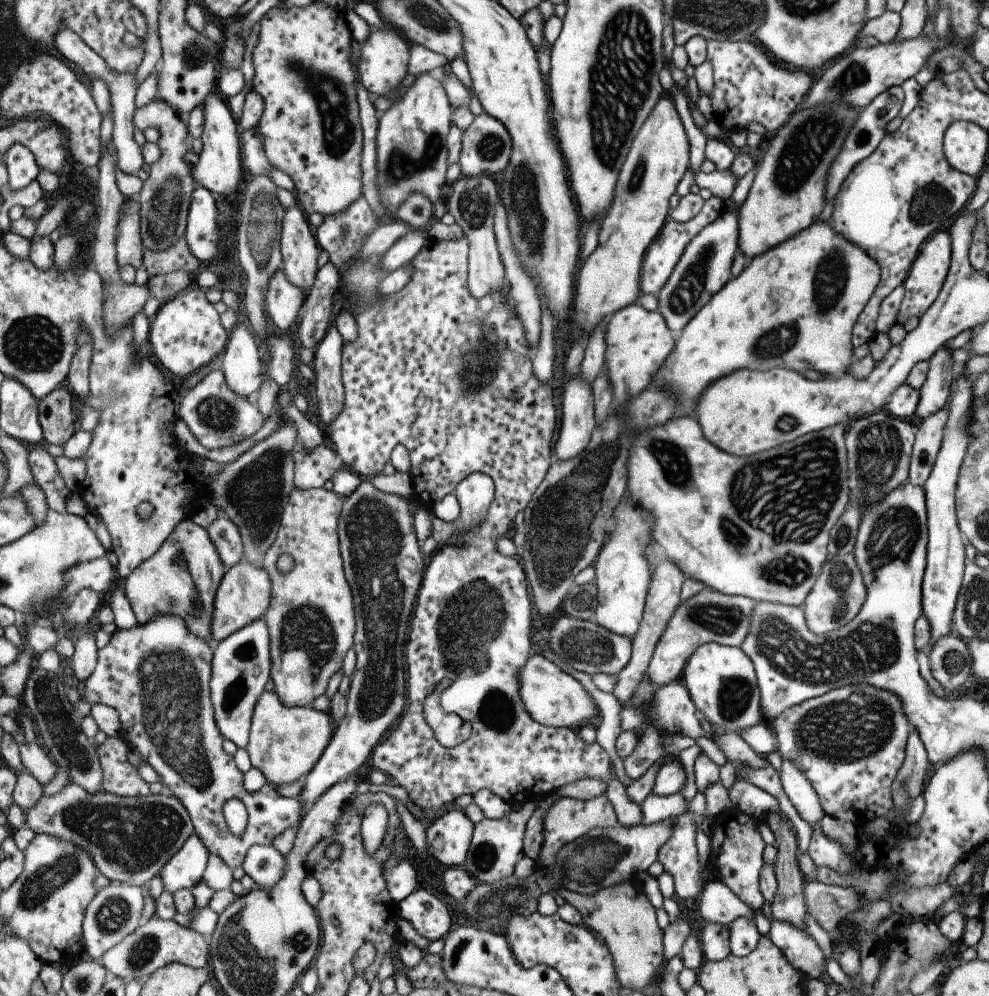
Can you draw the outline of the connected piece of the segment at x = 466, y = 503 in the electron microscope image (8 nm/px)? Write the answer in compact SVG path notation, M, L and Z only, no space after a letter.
M473 474L463 480L455 494L459 496L463 512L455 522L445 522L435 516L431 534L435 536L439 546L465 540L465 536L471 536L473 530L477 530L485 522L497 494L497 484L489 474Z

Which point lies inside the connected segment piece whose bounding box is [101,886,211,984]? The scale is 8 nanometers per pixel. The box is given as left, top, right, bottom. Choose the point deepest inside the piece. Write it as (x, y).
(157, 943)

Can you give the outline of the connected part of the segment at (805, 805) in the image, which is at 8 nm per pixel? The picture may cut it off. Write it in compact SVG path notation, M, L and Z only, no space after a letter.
M783 760L781 772L781 786L789 798L789 802L793 804L797 816L807 822L809 826L815 826L821 822L821 818L825 816L825 812L821 810L819 798L815 794L815 790L811 788L809 780L803 776L803 772L789 760Z

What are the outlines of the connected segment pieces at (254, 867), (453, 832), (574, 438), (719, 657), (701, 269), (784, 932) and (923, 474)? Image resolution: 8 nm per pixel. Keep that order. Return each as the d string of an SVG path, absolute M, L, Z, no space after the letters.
M253 846L247 854L243 870L247 872L247 876L253 878L257 888L273 888L285 876L285 858L287 856L281 854L275 846Z
M463 808L445 810L429 824L429 854L449 868L463 866L475 840L475 822Z
M577 374L575 380L565 382L561 410L559 442L555 444L555 452L559 462L567 462L587 450L597 426L591 384L587 384L581 374Z
M713 642L697 646L691 658L687 658L685 662L681 682L687 688L695 708L713 726L715 732L739 732L763 720L755 668L751 658L741 648L721 646Z
M725 212L721 218L705 226L683 250L677 266L673 268L669 280L659 290L659 314L663 316L671 334L679 334L687 322L731 280L731 266L735 260L739 236L739 216L737 212Z
M771 920L767 936L783 952L785 960L805 976L805 980L819 980L823 952L807 930L801 930L787 920Z
M945 404L939 412L933 412L915 428L915 444L911 450L911 462L909 462L909 484L921 486L929 478L933 464L937 460L941 440L943 440L943 428L949 418L949 406Z

